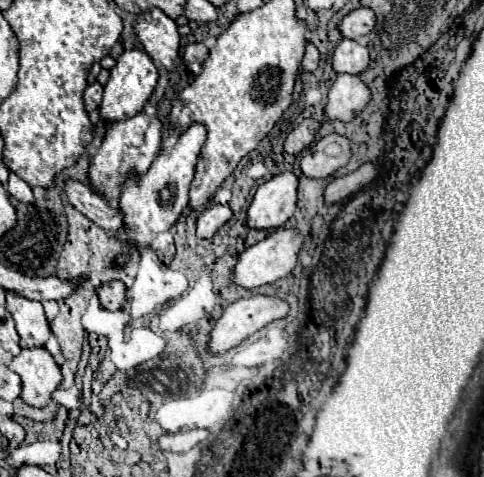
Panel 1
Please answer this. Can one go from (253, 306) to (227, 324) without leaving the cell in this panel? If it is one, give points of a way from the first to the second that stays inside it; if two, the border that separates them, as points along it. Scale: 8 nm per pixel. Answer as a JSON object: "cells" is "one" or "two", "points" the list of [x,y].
{"cells":"one","points":[[240,315]]}

